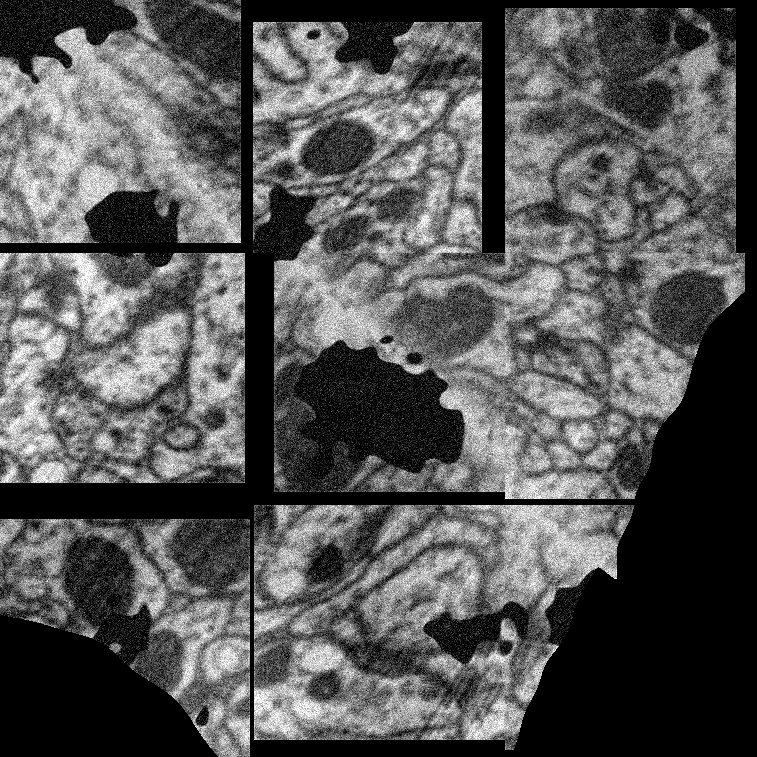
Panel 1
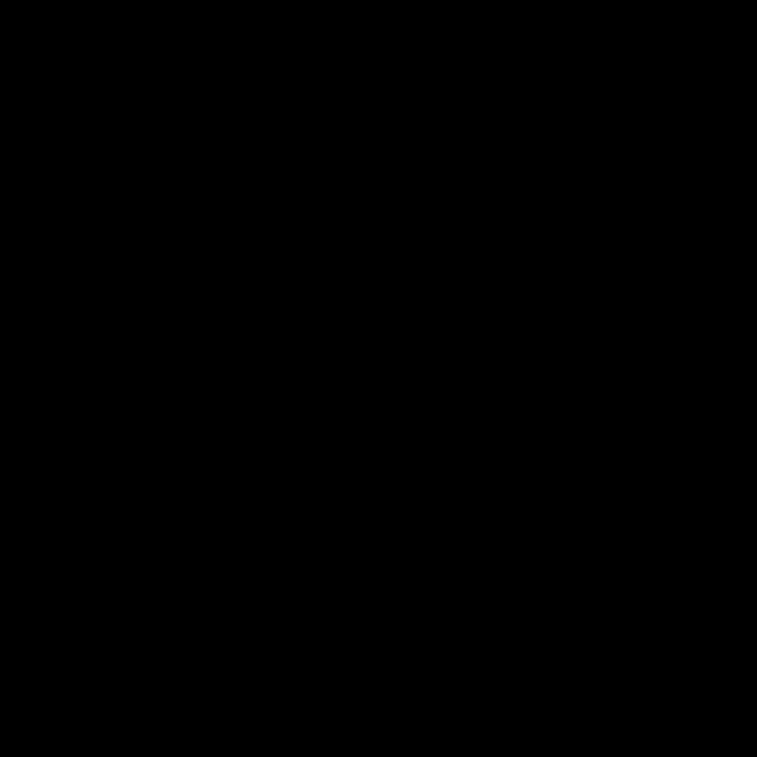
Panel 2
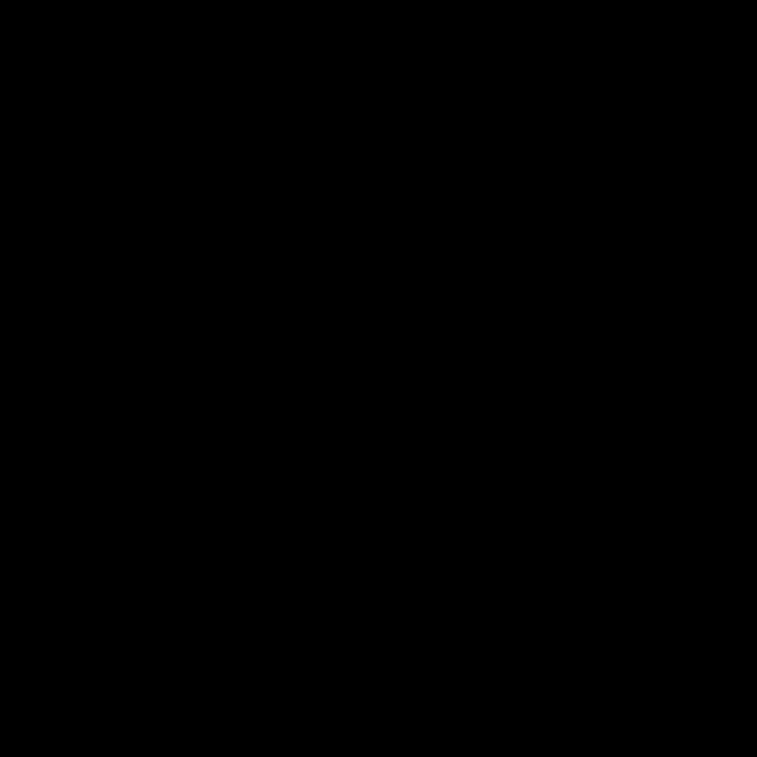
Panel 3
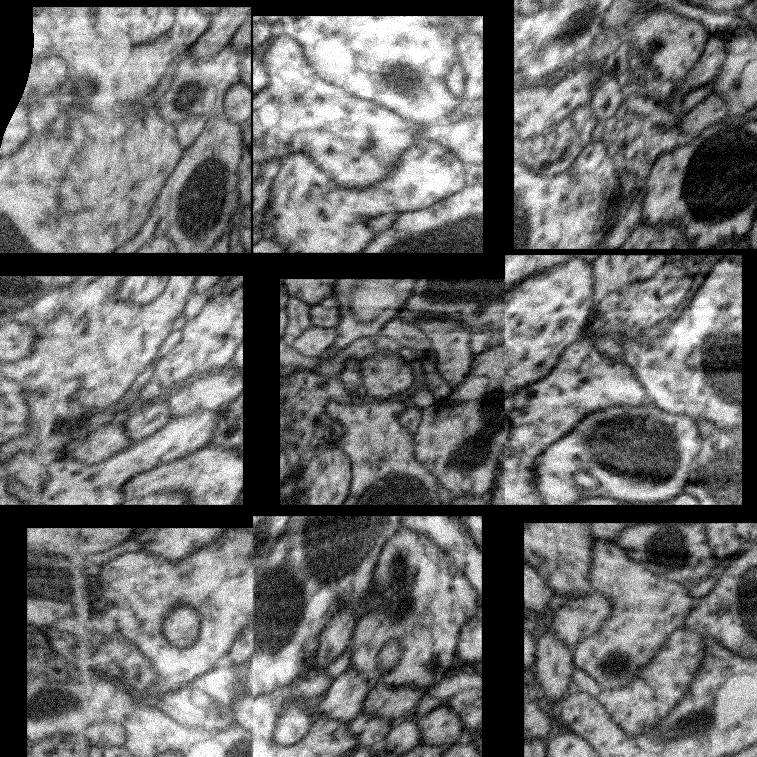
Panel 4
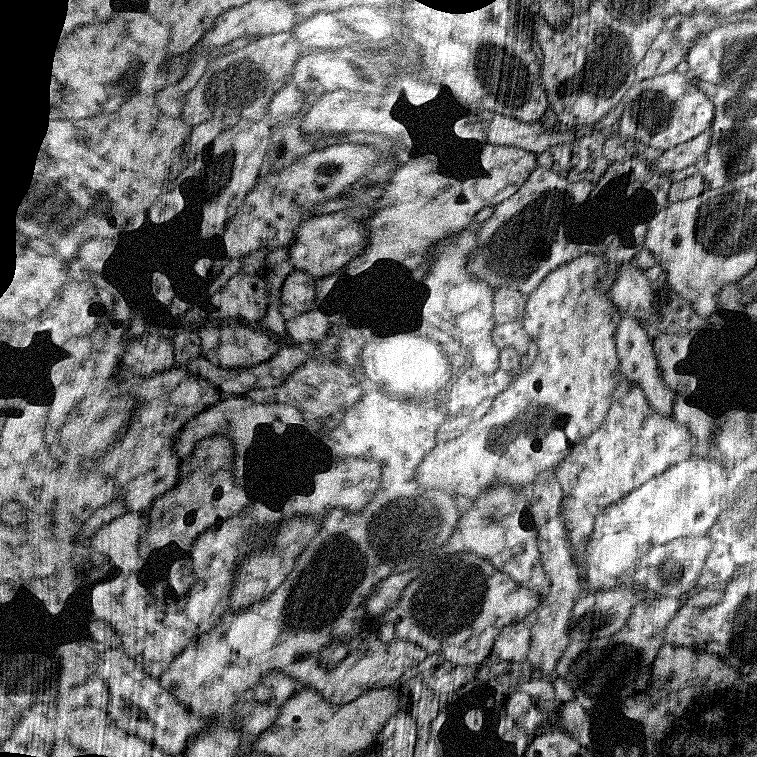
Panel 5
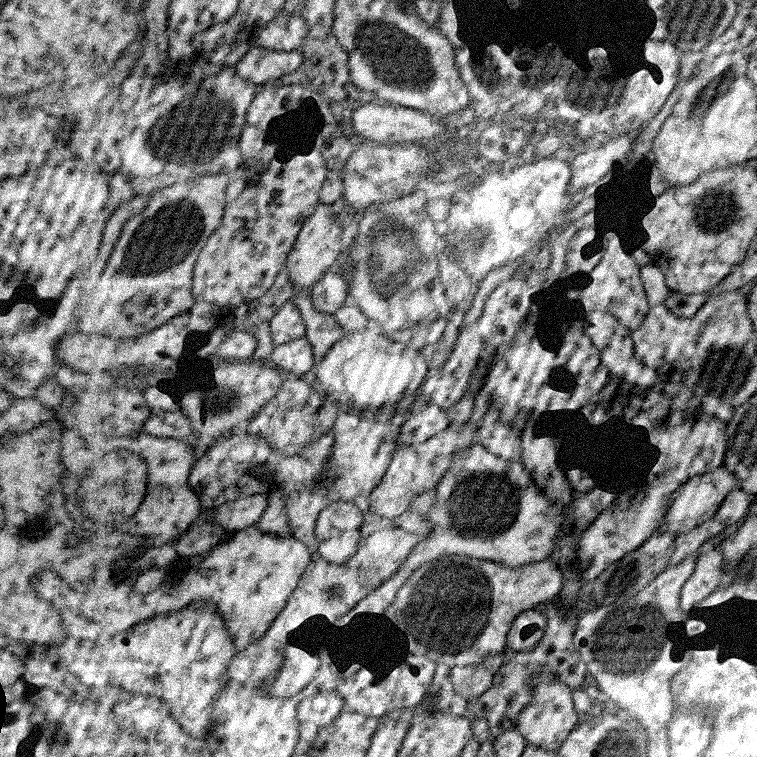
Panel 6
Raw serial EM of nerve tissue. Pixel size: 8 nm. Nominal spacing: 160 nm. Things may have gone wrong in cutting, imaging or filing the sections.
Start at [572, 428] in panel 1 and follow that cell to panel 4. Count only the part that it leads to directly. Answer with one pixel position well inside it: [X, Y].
[441, 726]

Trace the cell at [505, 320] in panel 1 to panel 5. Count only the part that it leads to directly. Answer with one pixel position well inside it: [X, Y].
[407, 525]

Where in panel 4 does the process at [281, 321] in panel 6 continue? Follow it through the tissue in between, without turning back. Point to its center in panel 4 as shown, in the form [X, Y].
[300, 312]

